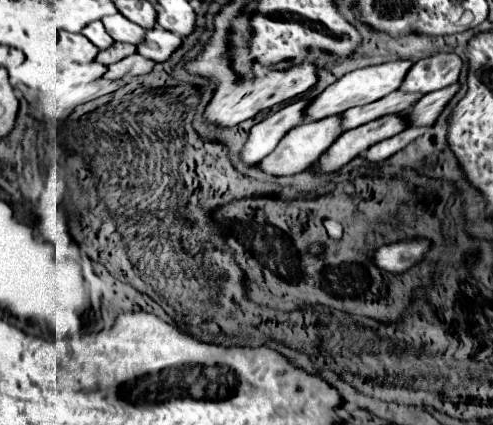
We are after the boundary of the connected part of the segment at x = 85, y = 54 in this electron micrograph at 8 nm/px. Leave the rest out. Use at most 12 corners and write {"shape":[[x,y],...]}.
{"shape":[[59,33],[61,47],[77,63],[89,63],[99,49],[79,33]]}

